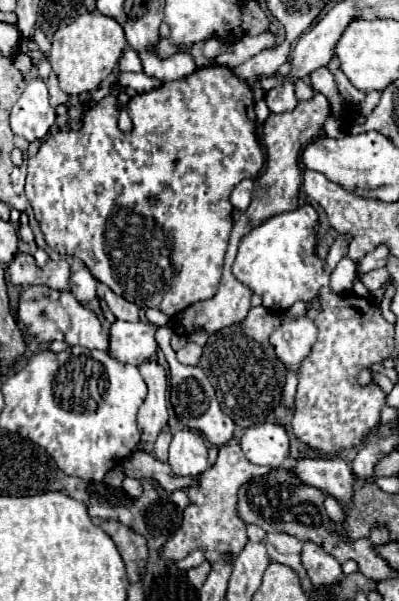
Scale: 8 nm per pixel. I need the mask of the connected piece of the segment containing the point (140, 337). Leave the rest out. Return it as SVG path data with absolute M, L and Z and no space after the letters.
M115 321L109 329L109 349L107 353L119 363L141 365L151 359L157 351L155 325L147 321Z

